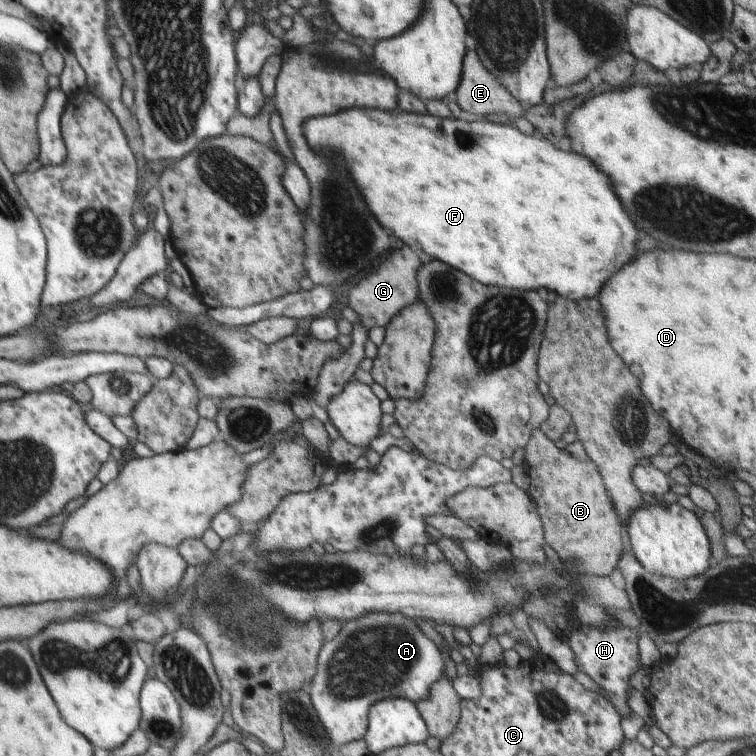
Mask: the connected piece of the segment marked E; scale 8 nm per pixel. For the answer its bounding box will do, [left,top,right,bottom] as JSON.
[454,50,525,118]

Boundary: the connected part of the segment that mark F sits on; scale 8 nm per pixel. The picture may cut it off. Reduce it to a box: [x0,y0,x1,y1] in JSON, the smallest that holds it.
[302,110,637,300]

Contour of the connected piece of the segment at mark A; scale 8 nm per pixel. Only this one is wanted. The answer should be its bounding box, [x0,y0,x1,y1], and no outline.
[308,612,443,752]

